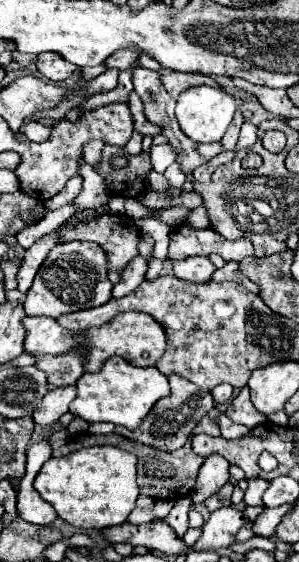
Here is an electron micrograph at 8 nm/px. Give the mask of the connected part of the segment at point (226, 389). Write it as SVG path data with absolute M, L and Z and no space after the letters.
M219 384L217 388L211 390L211 394L213 394L217 404L223 404L223 402L227 402L233 396L233 386L231 384Z

